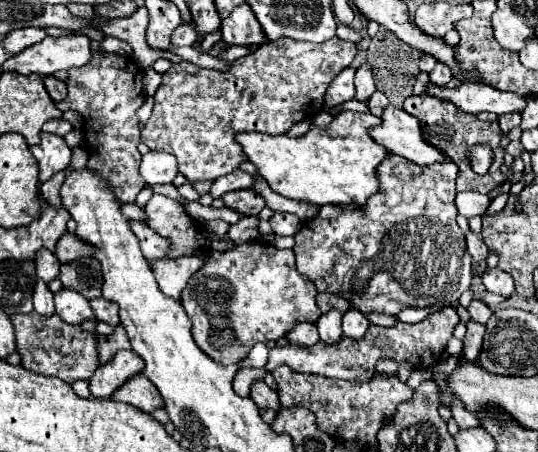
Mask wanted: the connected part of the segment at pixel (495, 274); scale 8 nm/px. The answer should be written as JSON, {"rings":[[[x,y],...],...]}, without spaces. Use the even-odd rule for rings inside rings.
{"rings":[[[487,269],[483,273],[483,285],[487,291],[493,291],[493,293],[499,293],[505,297],[511,297],[515,293],[515,285],[513,285],[511,275],[507,275],[501,269]]]}

